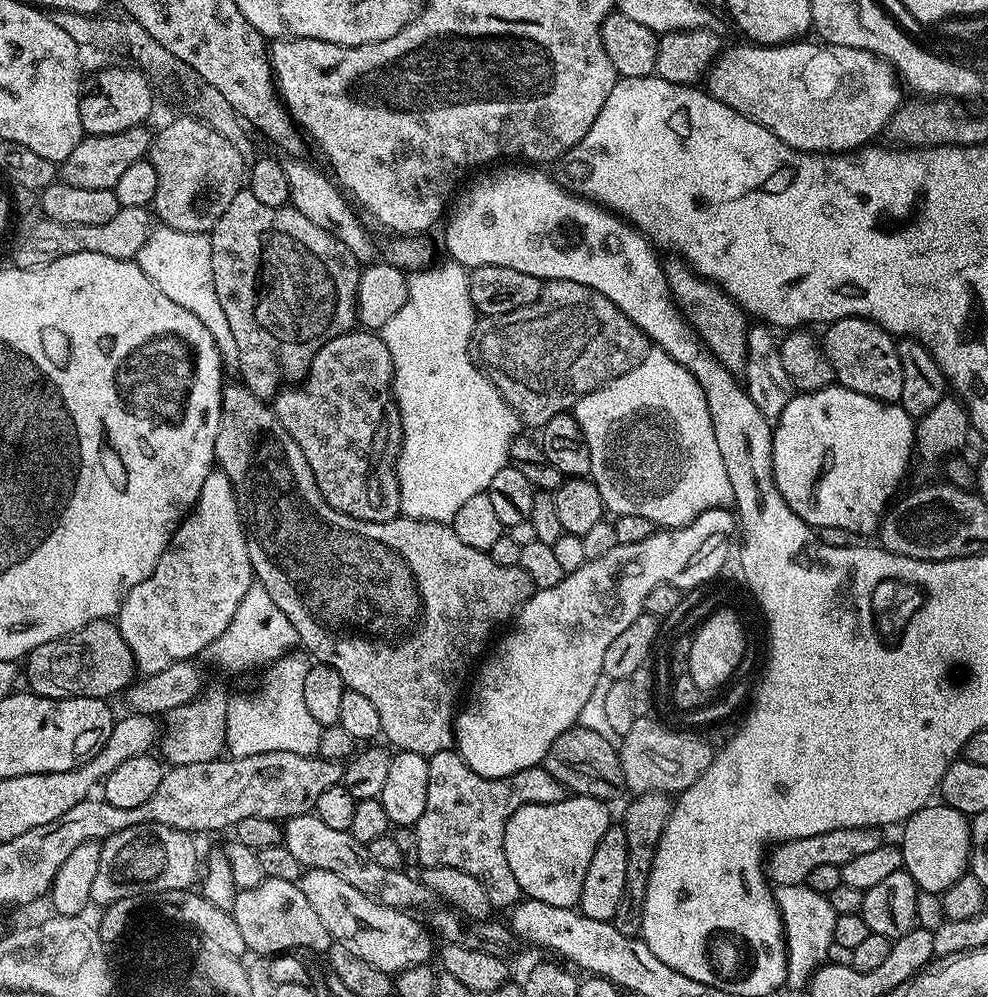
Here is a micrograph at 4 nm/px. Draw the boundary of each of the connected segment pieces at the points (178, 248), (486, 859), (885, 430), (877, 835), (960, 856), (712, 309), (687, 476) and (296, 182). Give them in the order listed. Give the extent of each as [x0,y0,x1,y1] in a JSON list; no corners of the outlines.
[[135,226,239,370],[414,750,541,910],[772,382,916,536],[766,828,886,886],[898,802,972,894],[663,254,749,374],[574,346,726,530],[283,158,376,266]]

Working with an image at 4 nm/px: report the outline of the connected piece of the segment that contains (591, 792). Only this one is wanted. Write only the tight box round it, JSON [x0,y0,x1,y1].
[542,726,625,802]

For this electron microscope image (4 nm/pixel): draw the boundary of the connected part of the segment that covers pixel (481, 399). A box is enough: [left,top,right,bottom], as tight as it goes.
[378,262,521,524]

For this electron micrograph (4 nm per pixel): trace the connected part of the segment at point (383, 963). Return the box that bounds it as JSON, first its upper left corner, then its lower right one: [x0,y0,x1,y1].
[302,869,433,974]

